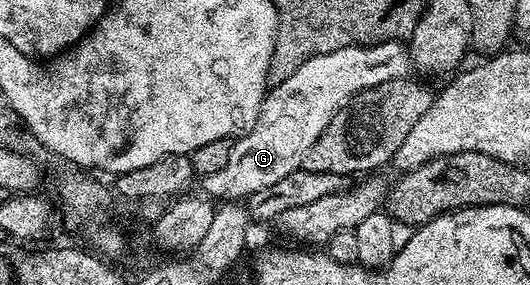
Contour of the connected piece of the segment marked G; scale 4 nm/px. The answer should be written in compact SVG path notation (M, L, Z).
M382 41L376 45L350 45L332 53L322 53L301 63L301 67L297 67L297 71L293 71L293 75L289 75L285 83L268 88L267 96L261 103L261 111L257 115L257 123L253 123L251 130L232 144L229 160L225 162L225 167L221 167L221 171L213 171L213 175L201 178L204 189L202 192L215 203L239 203L272 183L278 183L285 179L285 175L304 168L313 143L317 143L325 127L329 127L331 120L338 117L361 91L398 77L411 77L412 73L411 54L408 46L401 41Z

